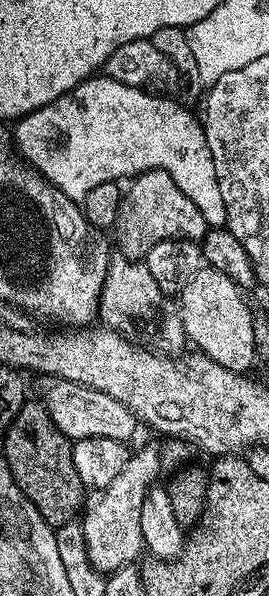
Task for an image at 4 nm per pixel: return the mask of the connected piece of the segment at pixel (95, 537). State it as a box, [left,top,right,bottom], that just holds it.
[81,448,161,574]

